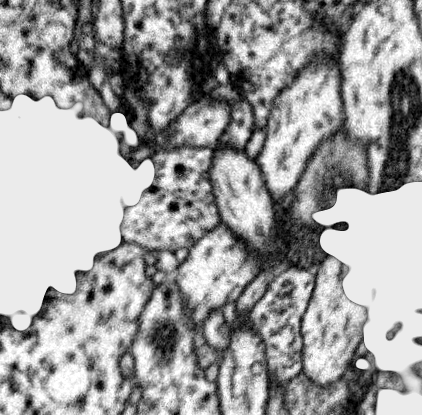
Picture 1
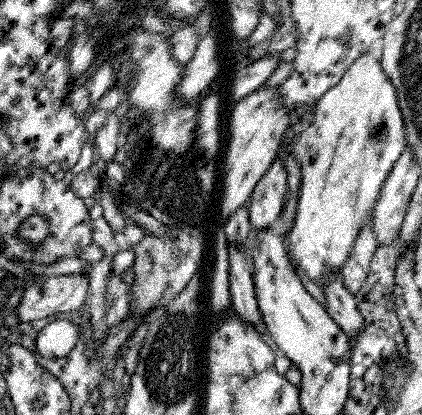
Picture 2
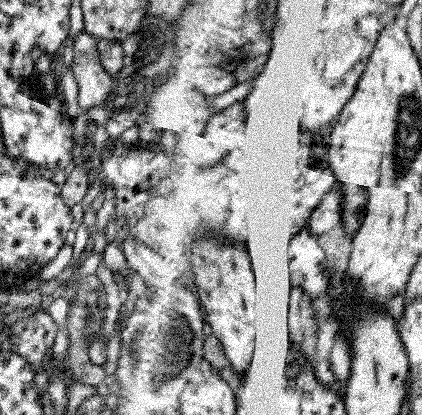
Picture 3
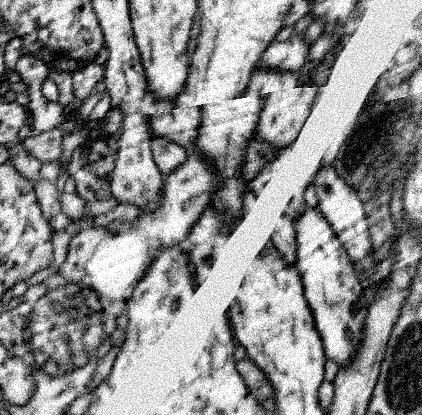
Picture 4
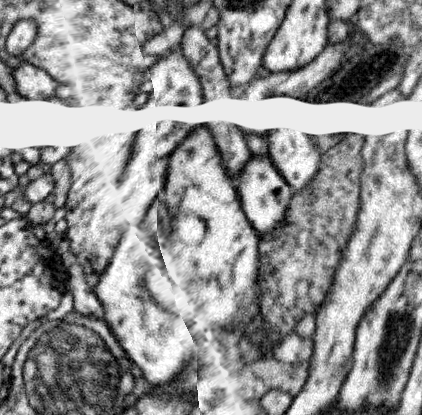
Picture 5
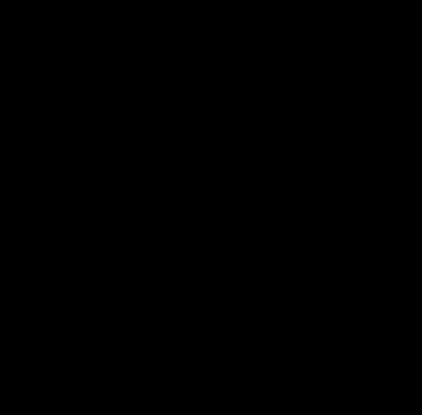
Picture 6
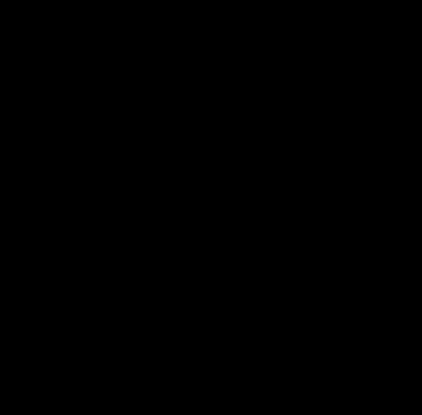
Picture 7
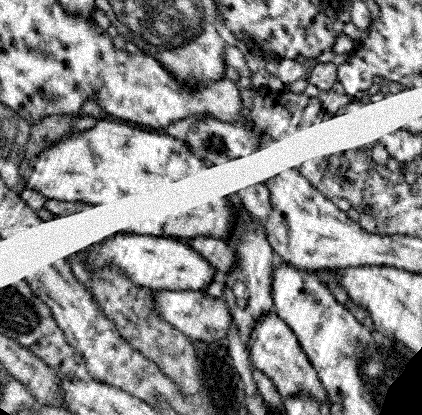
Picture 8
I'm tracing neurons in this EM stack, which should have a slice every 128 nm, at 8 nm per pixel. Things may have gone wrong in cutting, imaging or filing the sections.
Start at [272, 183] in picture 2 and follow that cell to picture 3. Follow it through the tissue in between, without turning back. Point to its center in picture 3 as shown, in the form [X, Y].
[326, 216]

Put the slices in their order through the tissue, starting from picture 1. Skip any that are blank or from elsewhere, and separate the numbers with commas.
1, 3, 2, 4, 8, 5

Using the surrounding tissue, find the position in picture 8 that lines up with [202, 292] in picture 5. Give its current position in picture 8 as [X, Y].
[127, 145]

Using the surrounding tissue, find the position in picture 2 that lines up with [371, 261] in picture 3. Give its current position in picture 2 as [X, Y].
[306, 275]

